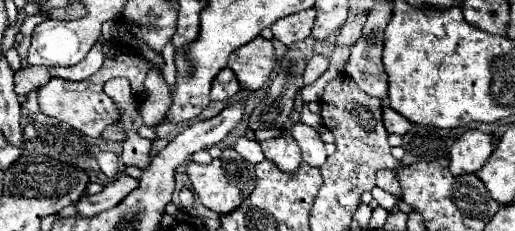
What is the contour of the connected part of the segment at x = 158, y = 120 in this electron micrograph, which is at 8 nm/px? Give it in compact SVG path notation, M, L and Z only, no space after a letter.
M150 62L150 70L146 74L146 92L150 100L140 104L140 114L146 126L157 126L165 123L166 112L171 104L171 92L162 76L162 68Z

